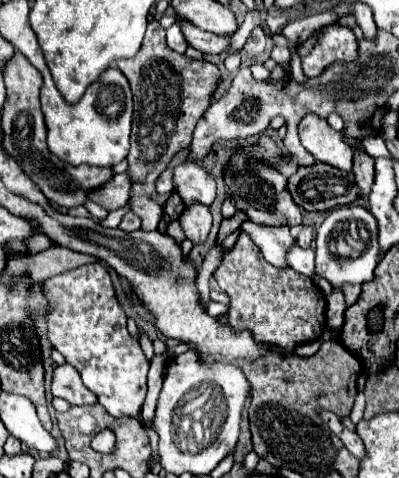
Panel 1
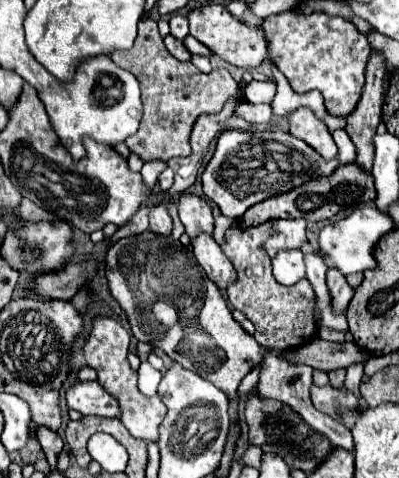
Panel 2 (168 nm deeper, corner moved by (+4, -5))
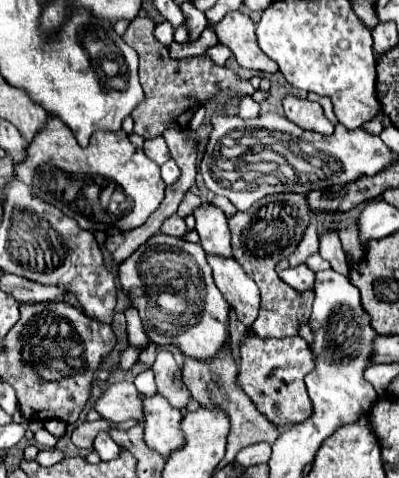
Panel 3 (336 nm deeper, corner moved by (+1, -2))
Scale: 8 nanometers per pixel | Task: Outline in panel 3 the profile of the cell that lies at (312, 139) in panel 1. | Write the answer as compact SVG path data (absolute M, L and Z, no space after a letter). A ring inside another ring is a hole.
M285 96L283 108L285 108L285 118L289 118L291 122L295 122L297 126L301 126L305 130L315 130L325 136L329 136L333 132L333 124L325 118L323 108L317 102L301 100L295 96Z

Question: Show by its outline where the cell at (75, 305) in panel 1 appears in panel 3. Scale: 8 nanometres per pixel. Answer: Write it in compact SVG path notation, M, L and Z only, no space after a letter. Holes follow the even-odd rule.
M145 398L143 408L147 446L165 458L171 456L185 442L185 434L181 430L181 410L173 408L165 398Z

